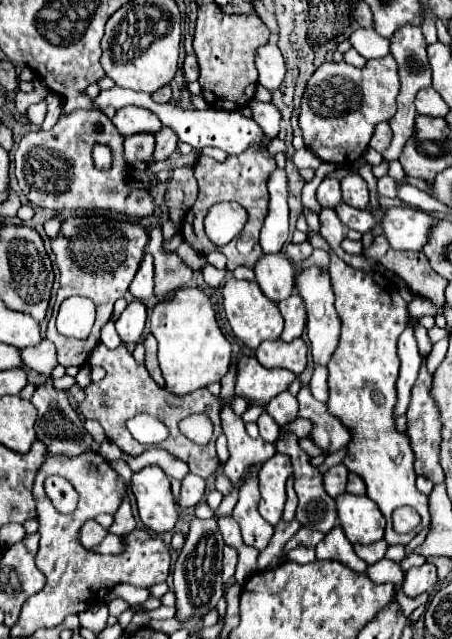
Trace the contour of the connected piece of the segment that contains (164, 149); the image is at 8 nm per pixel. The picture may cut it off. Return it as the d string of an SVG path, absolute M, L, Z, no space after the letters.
M162 126L162 130L156 134L156 150L154 150L152 162L166 160L176 150L176 144L178 144L176 132L172 128L168 128L168 126Z

